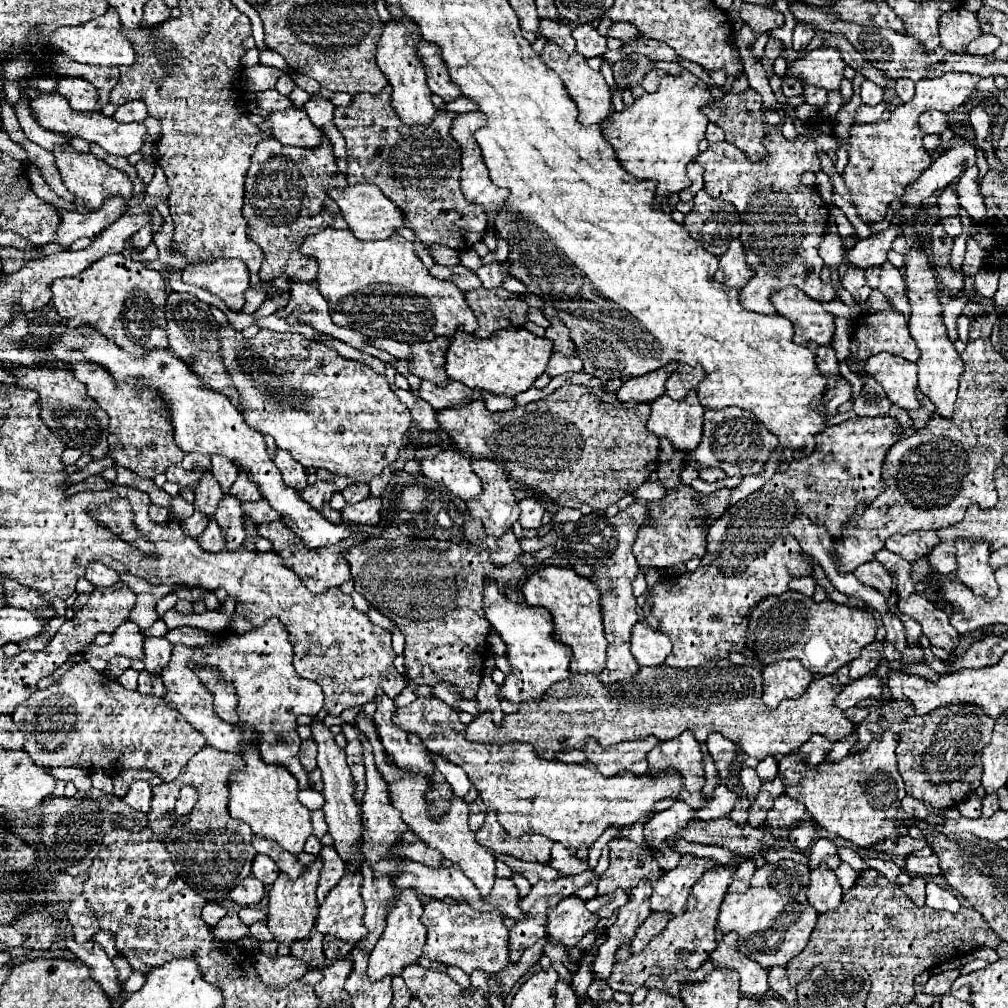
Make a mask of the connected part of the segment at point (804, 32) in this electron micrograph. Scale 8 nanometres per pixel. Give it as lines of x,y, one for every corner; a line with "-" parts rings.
796,24
792,48
794,48
796,52
802,52
802,50
806,50
806,46
810,44
812,38
814,38
814,32
812,32
810,26
806,26
806,24

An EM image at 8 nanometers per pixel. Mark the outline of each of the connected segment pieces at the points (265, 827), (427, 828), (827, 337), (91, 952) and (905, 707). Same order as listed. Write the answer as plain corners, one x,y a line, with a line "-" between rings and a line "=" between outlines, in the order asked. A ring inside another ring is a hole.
248,746
244,750
244,770
230,774
230,800
228,812
232,818
246,822
254,836
276,840
284,850
300,854
304,850
306,838
312,834
310,810
298,802
298,782
282,766
268,766
262,762
258,750
=
358,716
354,724
358,726
360,732
366,732
366,736
370,738
370,742
374,742
374,762
376,762
380,774
384,776
384,780
388,780
390,800
402,812
402,820
418,834
420,840
428,842
428,846
440,850
444,854
444,858
448,858
454,864
458,864
468,874
468,878
474,882
474,886
480,890
482,898
486,898
492,892
492,886
494,886
494,880
496,880
496,858
494,858
494,852
492,850
488,850
488,848
484,848
484,846
480,846
476,842
476,838
474,838
476,834
468,826
468,804
464,800
452,796
450,810
440,820
432,820
430,814
428,814
428,810
426,810
426,802
424,802
424,790
430,788
428,780
424,776
410,774
410,772
400,770
400,768
392,768
386,762
384,746
380,744
376,726
374,726
374,722
370,718
=
786,286
770,296
778,314
786,316
794,324
794,342
816,342
830,346
834,336
834,316
824,310
818,300
808,298
800,288
=
66,926
66,946
72,954
76,954
90,968
92,978
104,988
104,992
108,996
116,996
120,992
120,984
116,980
116,976
118,976
116,968
112,966
110,958
102,950
102,946
98,946
94,940
88,940
86,944
74,942
72,926
=
892,702
872,706
868,718
858,724
858,740
854,742
850,754
866,750
866,746
880,738
882,732
890,730
898,736
896,756
898,770
906,780
906,794
924,800
934,810
946,810
958,806
964,796
976,792
982,776
982,748
990,742
994,718
984,710
970,704
950,704
940,706
924,716
914,714
910,702

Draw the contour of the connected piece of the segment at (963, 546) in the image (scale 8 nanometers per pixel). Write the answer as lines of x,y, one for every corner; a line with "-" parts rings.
956,540
956,578
966,584
974,594
996,596
998,584
994,578
994,570
988,564
990,544
988,542
968,542

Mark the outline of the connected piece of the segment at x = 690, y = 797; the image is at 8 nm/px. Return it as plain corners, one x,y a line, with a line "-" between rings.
682,790
682,796
678,796
678,800
684,800
690,808
702,808
702,804
704,804
704,796
700,792
690,794
690,792

